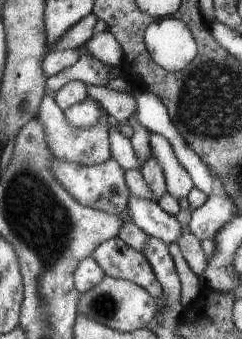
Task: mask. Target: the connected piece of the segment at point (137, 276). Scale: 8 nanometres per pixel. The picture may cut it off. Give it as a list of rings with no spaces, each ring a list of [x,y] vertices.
[[[115,236],[102,242],[90,255],[104,275],[128,280],[147,290],[157,304],[155,316],[159,316],[161,285],[157,282],[153,269],[140,252],[132,250],[128,244]]]

